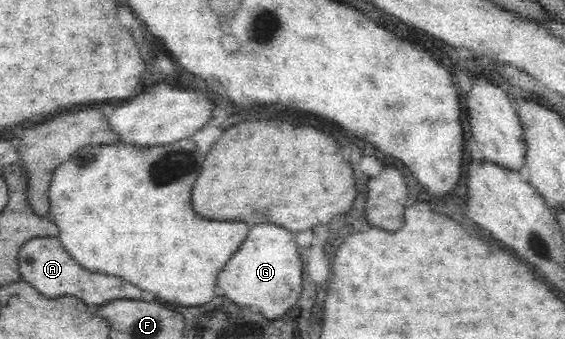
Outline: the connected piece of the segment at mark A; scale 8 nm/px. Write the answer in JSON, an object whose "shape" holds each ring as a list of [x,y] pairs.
{"shape":[[[38,234],[36,237],[29,238],[27,242],[23,242],[17,251],[16,261],[21,280],[27,282],[47,299],[79,297],[89,307],[117,299],[155,302],[155,298],[151,294],[139,290],[136,286],[129,286],[129,282],[121,282],[121,278],[97,274],[77,264],[77,261],[62,249],[57,236],[53,234]]]}

